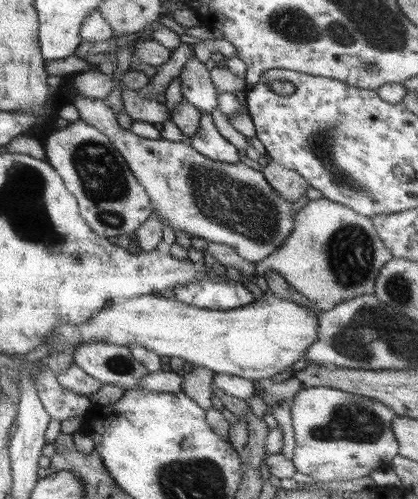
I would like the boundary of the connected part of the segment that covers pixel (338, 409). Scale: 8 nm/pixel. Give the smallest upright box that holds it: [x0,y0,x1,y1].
[290,387,399,483]

